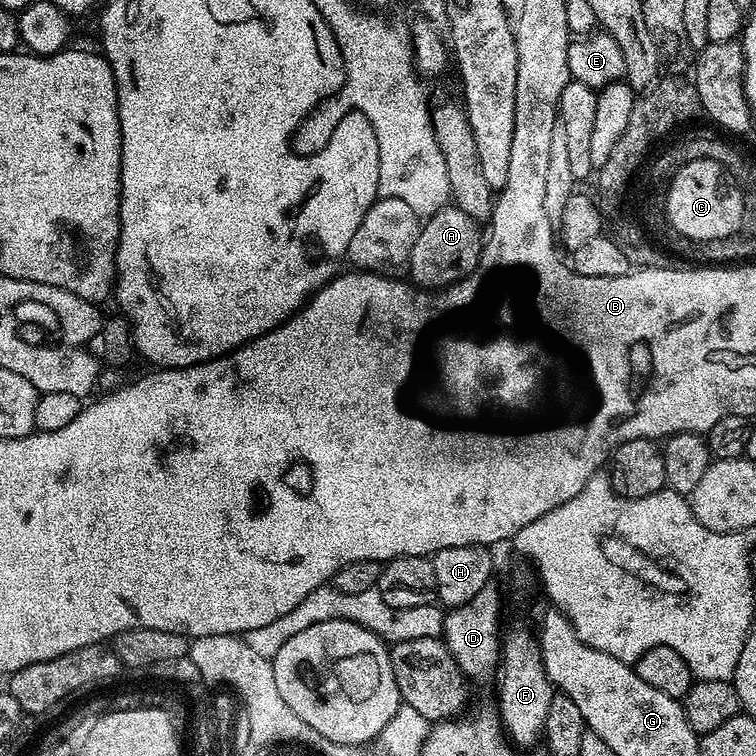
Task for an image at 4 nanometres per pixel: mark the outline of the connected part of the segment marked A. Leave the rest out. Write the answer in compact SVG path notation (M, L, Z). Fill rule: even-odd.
M445 206L439 208L433 216L427 217L421 223L418 242L414 242L414 250L410 250L410 258L406 265L406 272L409 272L411 283L421 288L441 288L445 284L452 284L461 276L467 275L475 270L480 263L480 249L482 247L481 225L470 214L466 214L461 208Z

